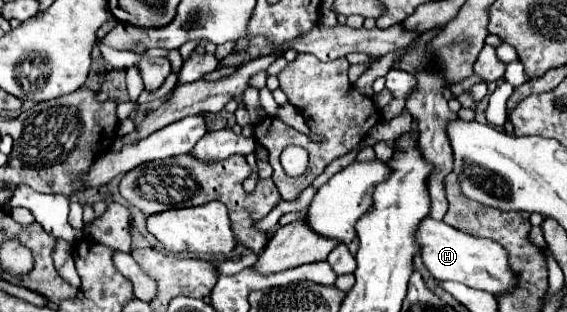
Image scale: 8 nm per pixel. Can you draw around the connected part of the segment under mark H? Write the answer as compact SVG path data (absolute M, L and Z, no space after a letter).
M425 218L421 222L417 238L421 244L421 258L427 266L427 270L441 282L443 280L463 282L469 288L485 290L495 296L511 294L517 288L519 278L509 268L505 248L501 244L497 244L495 240L459 232L457 228L451 228L449 224L433 220L433 218Z

